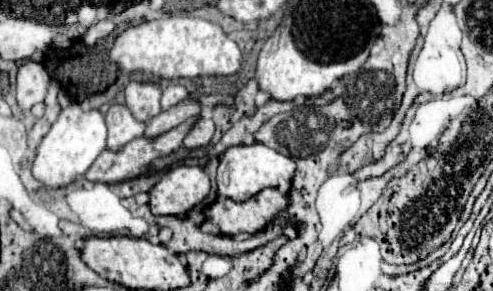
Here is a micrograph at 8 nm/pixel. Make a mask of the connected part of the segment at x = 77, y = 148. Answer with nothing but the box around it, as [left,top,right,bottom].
[33,102,107,188]

